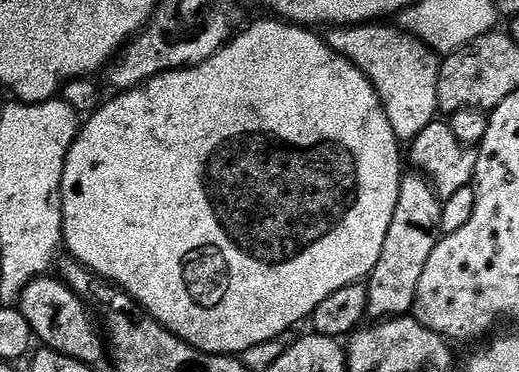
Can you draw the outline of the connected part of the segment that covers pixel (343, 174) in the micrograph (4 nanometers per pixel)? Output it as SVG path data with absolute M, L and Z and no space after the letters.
M272 20L273 22L257 22L250 30L245 30L236 35L232 40L226 42L224 48L218 54L208 58L203 64L189 66L186 70L169 70L166 74L156 74L149 82L142 86L136 86L133 90L127 90L113 96L113 99L106 101L97 107L94 114L84 119L83 125L78 129L77 139L74 140L69 155L63 168L63 180L61 181L61 215L65 221L64 241L67 243L68 253L76 258L82 266L88 266L94 275L102 279L114 282L114 287L120 288L128 294L138 306L144 308L155 320L159 320L172 332L180 334L181 339L190 342L198 350L205 350L208 354L228 354L230 356L240 355L241 351L251 348L255 344L263 344L263 340L278 338L283 332L292 330L294 326L304 323L331 296L331 292L339 292L339 288L350 286L353 282L361 282L368 279L369 274L379 264L379 256L383 252L383 240L387 240L387 228L391 228L391 216L397 207L399 192L401 191L401 179L403 169L403 150L399 140L387 120L384 108L381 107L379 96L375 88L343 56L339 56L332 48L325 43L324 37L316 38L314 31L309 28L302 28L297 24L290 24L284 20Z

